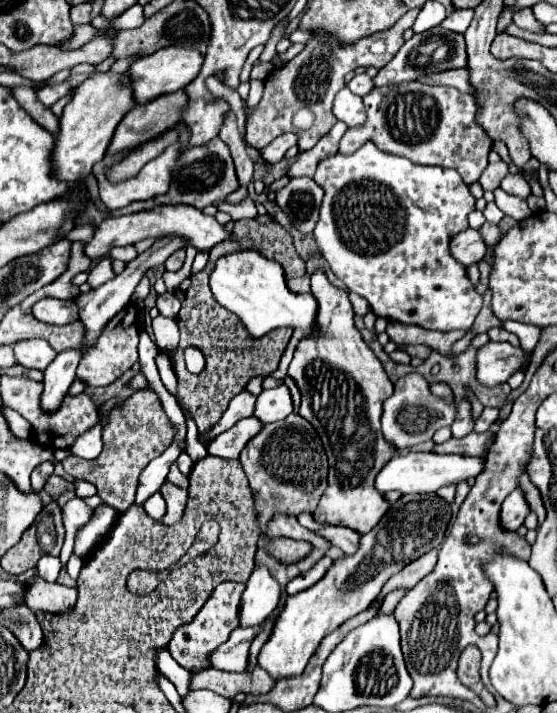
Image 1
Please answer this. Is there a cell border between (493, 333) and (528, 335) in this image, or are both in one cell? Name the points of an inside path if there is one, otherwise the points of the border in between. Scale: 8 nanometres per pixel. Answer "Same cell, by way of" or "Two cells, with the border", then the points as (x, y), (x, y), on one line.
Two cells, with the border (502, 327), (502, 329), (506, 329), (506, 331), (514, 333), (514, 335), (518, 336), (518, 339), (520, 339), (520, 347)

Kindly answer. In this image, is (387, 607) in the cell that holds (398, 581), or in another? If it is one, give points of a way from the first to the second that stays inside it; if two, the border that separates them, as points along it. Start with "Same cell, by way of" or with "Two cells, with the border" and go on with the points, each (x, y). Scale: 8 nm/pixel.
Two cells, with the border (380, 599), (386, 598), (386, 595), (388, 595), (388, 593), (391, 593), (393, 590), (398, 590), (402, 588), (406, 588), (408, 590)

